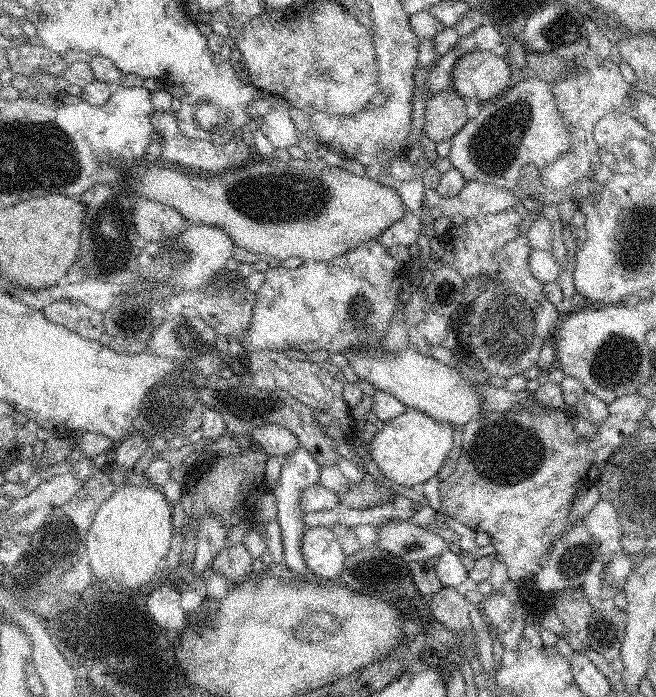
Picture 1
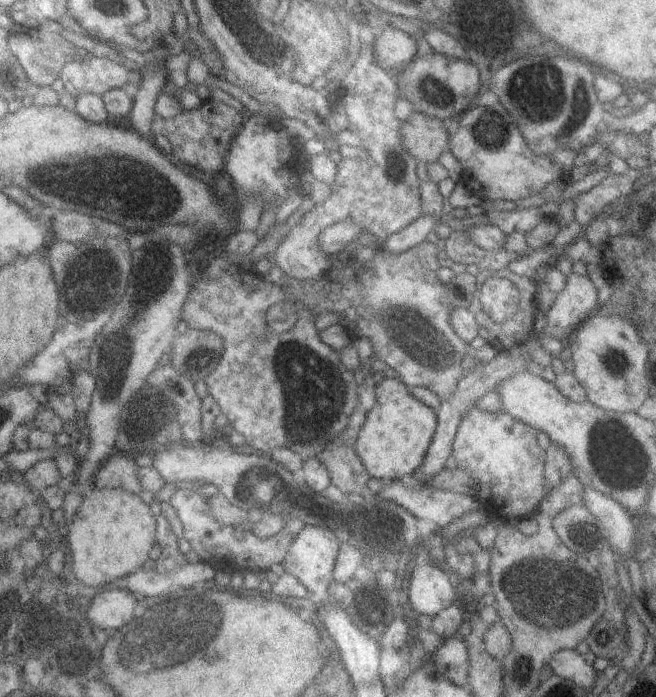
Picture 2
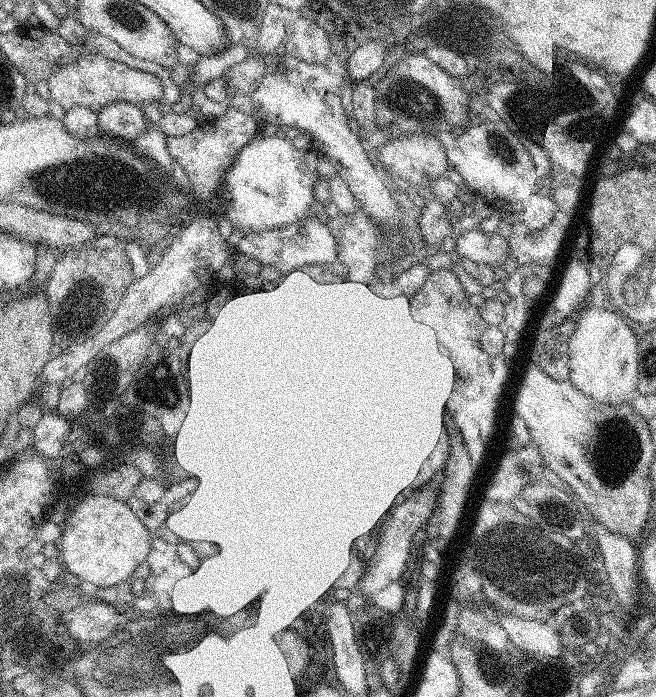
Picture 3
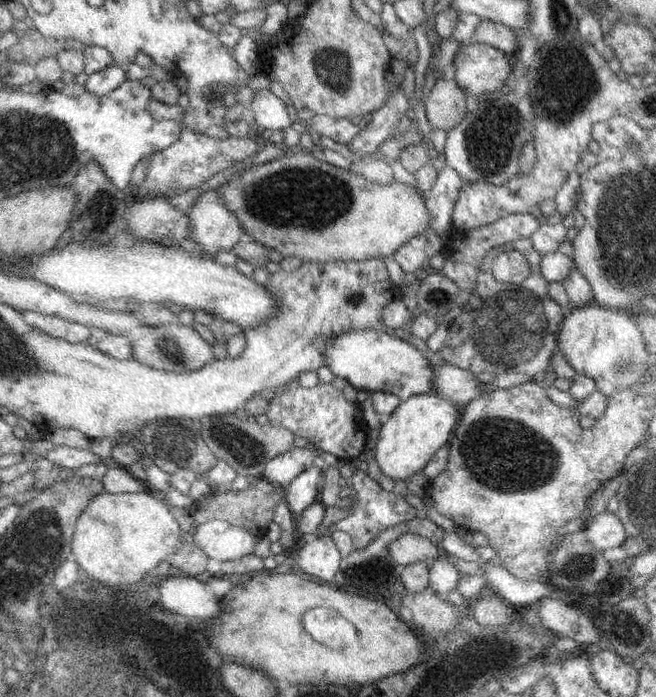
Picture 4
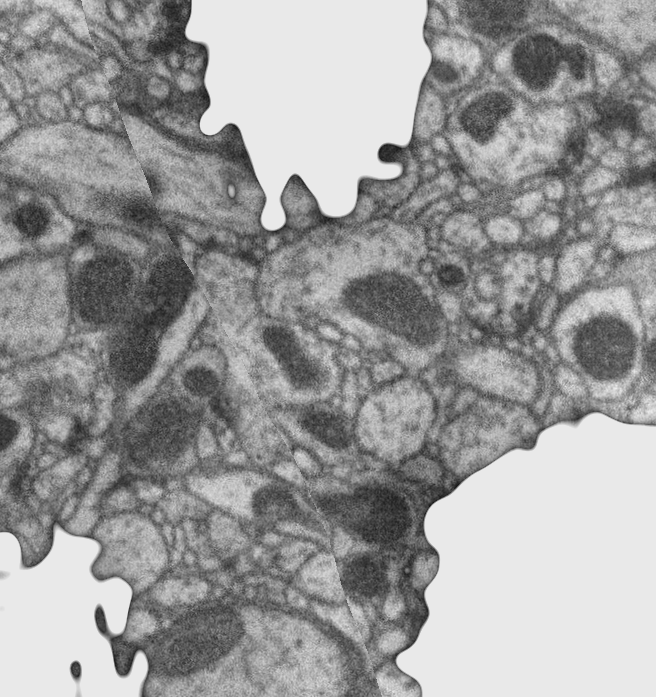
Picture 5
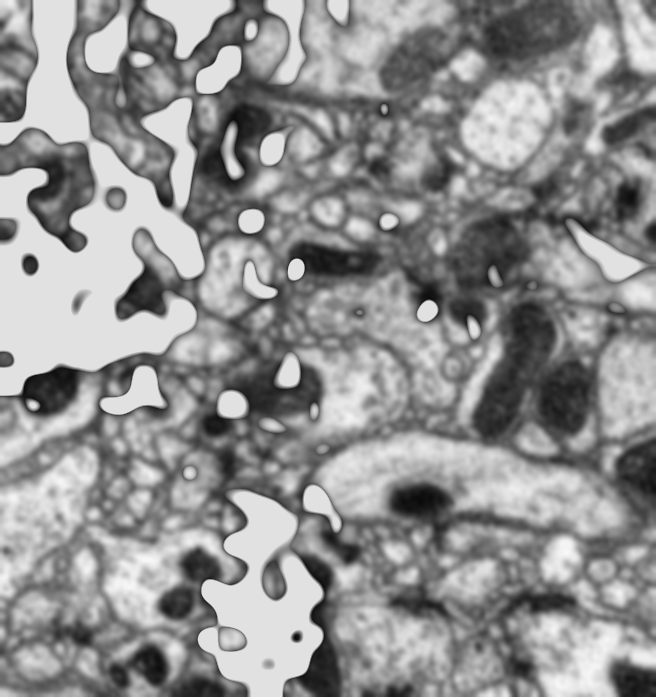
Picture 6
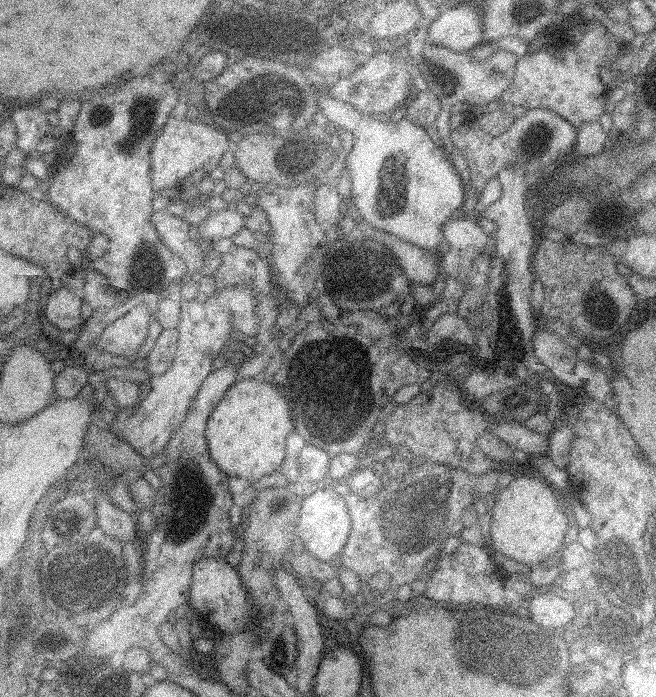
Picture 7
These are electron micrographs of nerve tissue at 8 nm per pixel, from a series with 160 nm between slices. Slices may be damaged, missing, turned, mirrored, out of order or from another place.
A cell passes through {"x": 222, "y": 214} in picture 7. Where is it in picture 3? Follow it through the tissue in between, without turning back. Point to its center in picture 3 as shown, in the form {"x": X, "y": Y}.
{"x": 490, "y": 250}

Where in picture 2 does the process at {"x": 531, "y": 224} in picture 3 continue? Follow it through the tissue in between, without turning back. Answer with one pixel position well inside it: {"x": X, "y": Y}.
{"x": 522, "y": 221}

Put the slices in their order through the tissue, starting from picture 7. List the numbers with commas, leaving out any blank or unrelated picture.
7, 3, 2, 5, 6, 1, 4

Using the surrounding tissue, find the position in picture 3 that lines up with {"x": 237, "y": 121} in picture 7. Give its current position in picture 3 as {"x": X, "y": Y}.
{"x": 431, "y": 128}

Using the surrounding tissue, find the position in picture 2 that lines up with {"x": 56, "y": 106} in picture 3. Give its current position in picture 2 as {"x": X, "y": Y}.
{"x": 64, "y": 105}

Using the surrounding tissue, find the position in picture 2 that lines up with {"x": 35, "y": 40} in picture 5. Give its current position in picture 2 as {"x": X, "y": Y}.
{"x": 28, "y": 23}

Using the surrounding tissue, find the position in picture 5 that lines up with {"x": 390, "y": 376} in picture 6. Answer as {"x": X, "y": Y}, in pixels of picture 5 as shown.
{"x": 264, "y": 295}

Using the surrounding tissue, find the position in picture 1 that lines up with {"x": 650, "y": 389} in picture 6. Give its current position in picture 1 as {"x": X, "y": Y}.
{"x": 14, "y": 245}

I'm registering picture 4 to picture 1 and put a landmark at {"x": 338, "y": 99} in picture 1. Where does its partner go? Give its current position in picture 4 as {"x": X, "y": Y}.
{"x": 337, "y": 91}

